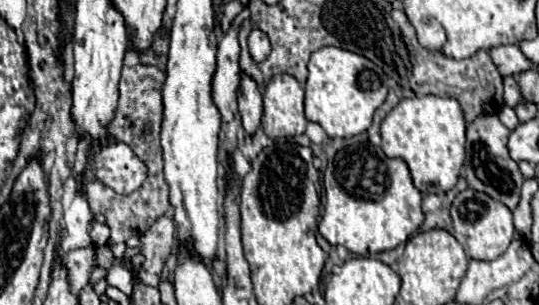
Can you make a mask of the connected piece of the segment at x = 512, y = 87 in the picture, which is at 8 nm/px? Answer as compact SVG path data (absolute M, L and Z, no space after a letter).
M507 76L507 78L503 80L503 84L505 84L505 104L507 104L507 106L515 108L519 102L523 102L523 98L521 98L521 94L519 94L519 88L517 88L517 84L515 84L515 78Z

